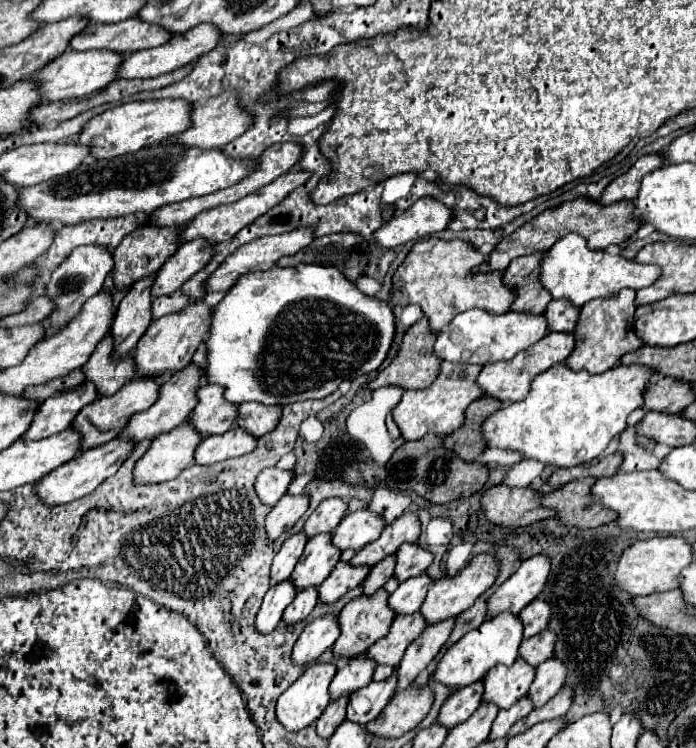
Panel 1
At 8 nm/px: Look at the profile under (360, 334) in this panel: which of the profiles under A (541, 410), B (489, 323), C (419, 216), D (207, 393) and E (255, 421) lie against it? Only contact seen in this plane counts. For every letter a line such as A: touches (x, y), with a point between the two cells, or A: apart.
A: apart
B: apart
C: apart
D: touches (222, 392)
E: touches (259, 403)

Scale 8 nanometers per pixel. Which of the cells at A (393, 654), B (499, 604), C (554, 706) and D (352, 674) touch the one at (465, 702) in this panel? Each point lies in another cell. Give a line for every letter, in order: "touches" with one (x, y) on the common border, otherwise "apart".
A: apart
B: apart
C: apart
D: apart

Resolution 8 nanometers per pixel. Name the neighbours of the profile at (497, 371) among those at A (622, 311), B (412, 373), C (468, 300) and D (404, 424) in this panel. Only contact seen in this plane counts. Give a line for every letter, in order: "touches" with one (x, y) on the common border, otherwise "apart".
A: touches (573, 347)
B: apart
C: apart
D: touches (477, 384)

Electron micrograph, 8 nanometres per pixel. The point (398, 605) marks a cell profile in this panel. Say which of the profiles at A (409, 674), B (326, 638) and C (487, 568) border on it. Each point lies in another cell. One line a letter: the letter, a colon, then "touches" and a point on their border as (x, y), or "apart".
A: apart
B: apart
C: touches (425, 596)

